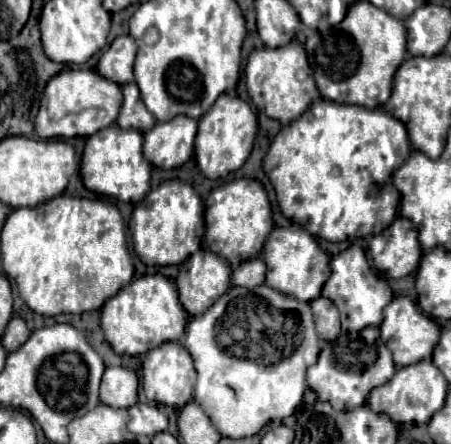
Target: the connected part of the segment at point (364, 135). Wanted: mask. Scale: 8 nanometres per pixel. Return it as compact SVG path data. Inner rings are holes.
M327 99L311 103L311 107L291 125L283 127L263 159L263 171L275 189L281 213L297 221L305 231L325 241L354 240L380 234L397 217L401 203L399 191L391 183L391 175L411 153L407 129L401 121L379 109L365 109L359 105L339 105Z

